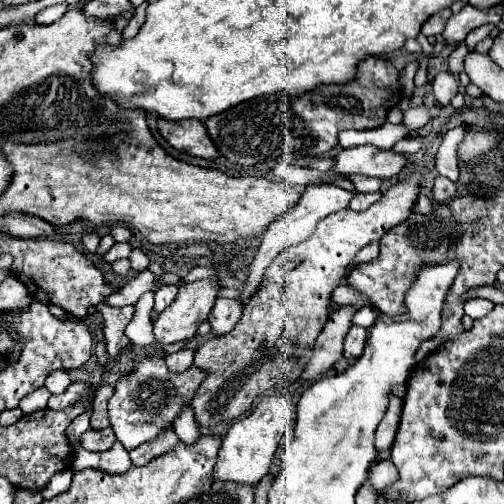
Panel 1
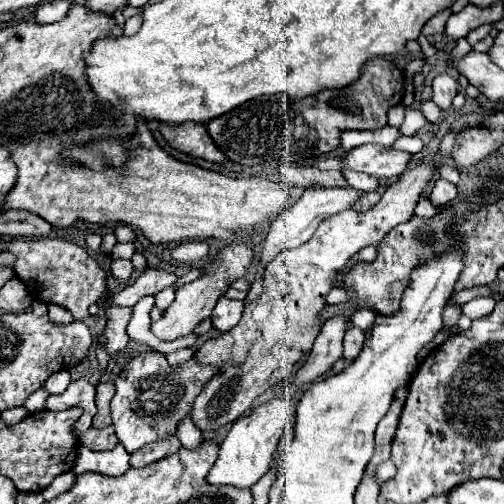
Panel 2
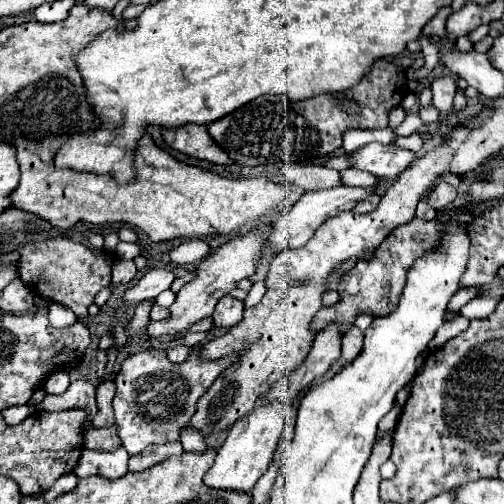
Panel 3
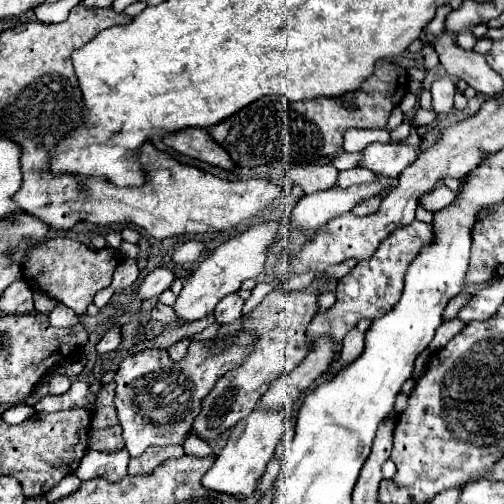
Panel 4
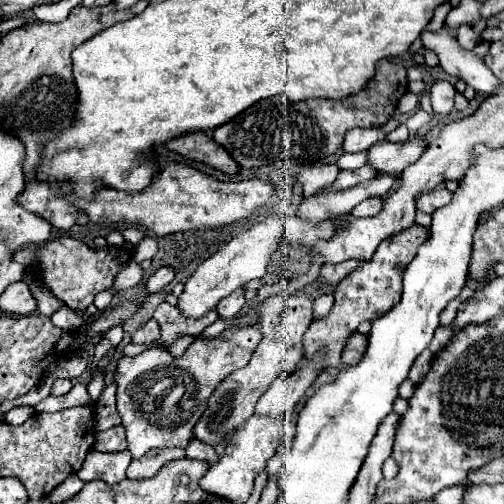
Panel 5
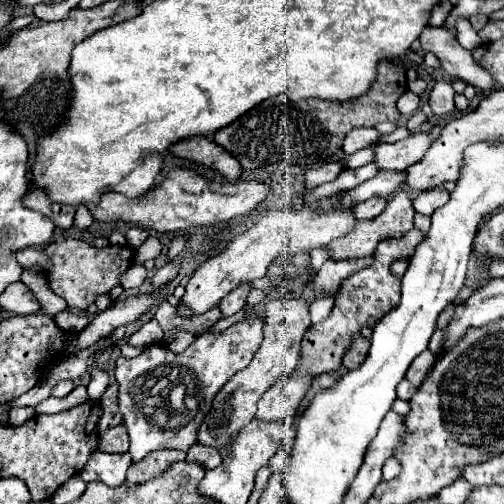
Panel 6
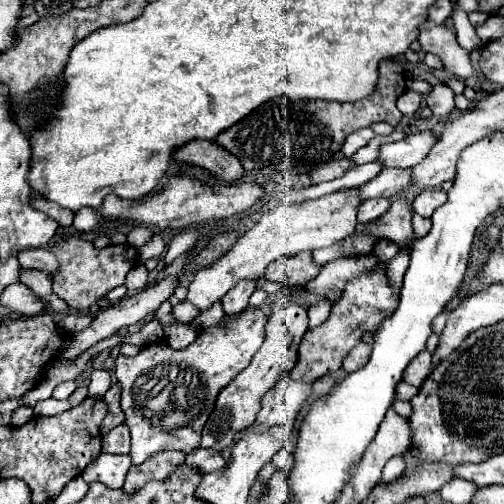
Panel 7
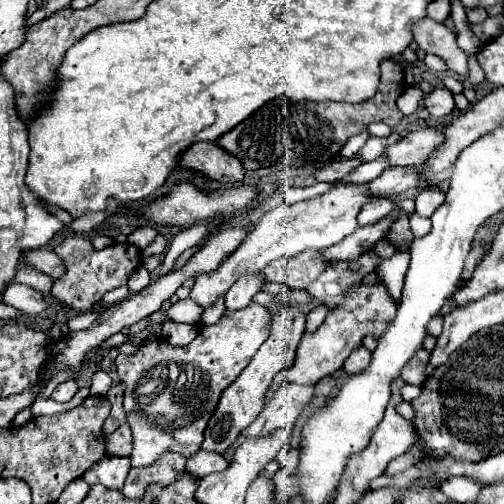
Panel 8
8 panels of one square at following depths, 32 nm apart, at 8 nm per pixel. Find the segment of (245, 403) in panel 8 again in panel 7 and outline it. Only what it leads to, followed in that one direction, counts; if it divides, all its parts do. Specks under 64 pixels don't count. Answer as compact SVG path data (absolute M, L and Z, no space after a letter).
M280 300L280 302L272 304L272 312L270 312L270 318L266 324L266 340L264 340L262 348L254 354L250 366L244 368L220 392L220 396L216 400L216 408L210 414L206 426L202 430L202 444L200 444L202 448L212 448L216 452L222 452L236 440L238 432L242 432L244 428L248 428L254 422L256 412L260 412L262 396L276 384L276 378L282 372L286 372L288 368L292 368L296 364L298 346L300 346L300 340L306 330L308 330L308 314L302 304L298 304L294 300Z

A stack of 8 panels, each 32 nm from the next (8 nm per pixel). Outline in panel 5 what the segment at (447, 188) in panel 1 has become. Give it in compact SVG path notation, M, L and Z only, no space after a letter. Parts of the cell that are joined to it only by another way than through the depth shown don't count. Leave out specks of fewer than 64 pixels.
M438 186L438 188L434 188L432 192L420 194L420 196L416 198L416 210L422 210L422 212L426 212L426 214L432 214L434 210L446 206L446 204L452 200L450 196L452 196L452 192L448 192L444 186Z

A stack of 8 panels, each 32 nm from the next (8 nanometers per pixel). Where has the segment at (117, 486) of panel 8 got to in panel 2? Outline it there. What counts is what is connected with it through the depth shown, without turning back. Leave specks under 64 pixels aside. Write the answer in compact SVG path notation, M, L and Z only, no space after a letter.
M118 444L114 450L108 452L94 452L90 448L80 446L72 472L78 476L88 472L98 472L104 476L122 476L130 468L128 460L130 454L124 450L122 444Z

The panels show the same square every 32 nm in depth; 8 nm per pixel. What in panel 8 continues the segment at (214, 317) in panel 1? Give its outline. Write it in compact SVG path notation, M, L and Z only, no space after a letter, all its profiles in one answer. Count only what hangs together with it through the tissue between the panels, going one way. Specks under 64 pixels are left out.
M242 276L236 280L236 284L226 294L226 308L228 310L240 310L246 308L252 298L264 290L264 278L260 276Z

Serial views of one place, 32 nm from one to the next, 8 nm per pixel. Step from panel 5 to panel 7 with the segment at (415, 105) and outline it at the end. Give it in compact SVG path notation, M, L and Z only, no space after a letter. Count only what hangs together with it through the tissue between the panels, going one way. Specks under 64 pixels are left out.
M407 89L396 102L397 108L404 116L414 115L421 106L422 94Z

